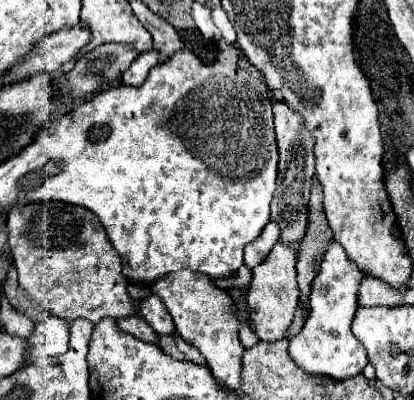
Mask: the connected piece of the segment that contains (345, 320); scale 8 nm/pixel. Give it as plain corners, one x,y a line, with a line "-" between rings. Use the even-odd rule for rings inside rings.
331,242
311,288
311,312
303,330
289,340
291,358
309,374
325,374
333,380
347,380
363,372
367,352
351,332
351,320
357,310
357,288
365,274
347,258
341,244

